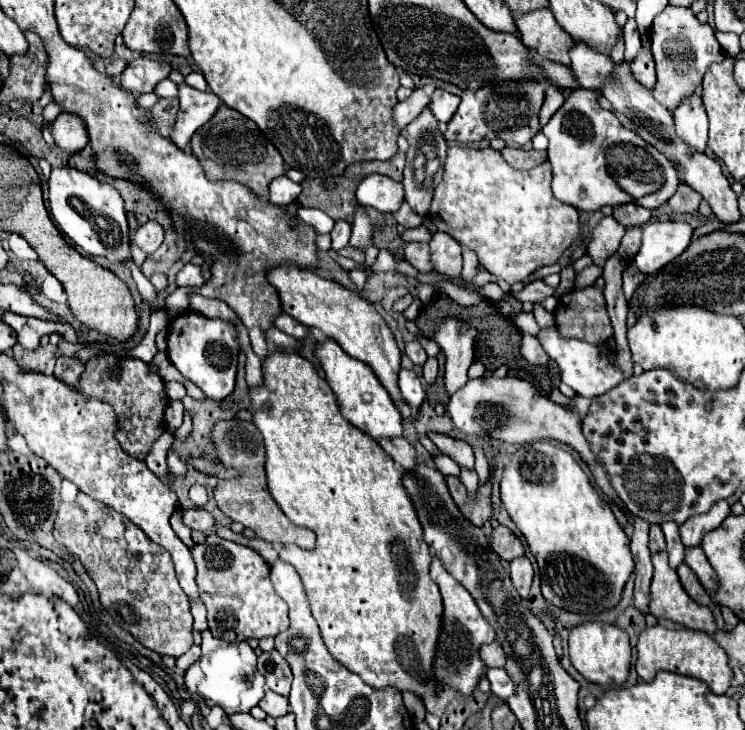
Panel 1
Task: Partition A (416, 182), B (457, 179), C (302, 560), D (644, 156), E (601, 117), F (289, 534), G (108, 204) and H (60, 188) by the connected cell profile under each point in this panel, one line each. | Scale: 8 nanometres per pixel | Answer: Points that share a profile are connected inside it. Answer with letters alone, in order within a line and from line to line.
A
B
C
D E
F
G H

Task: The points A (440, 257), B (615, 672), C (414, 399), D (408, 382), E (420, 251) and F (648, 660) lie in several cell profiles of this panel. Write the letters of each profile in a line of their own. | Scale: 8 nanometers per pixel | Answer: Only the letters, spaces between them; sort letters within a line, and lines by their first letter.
A
B
C D
E
F

